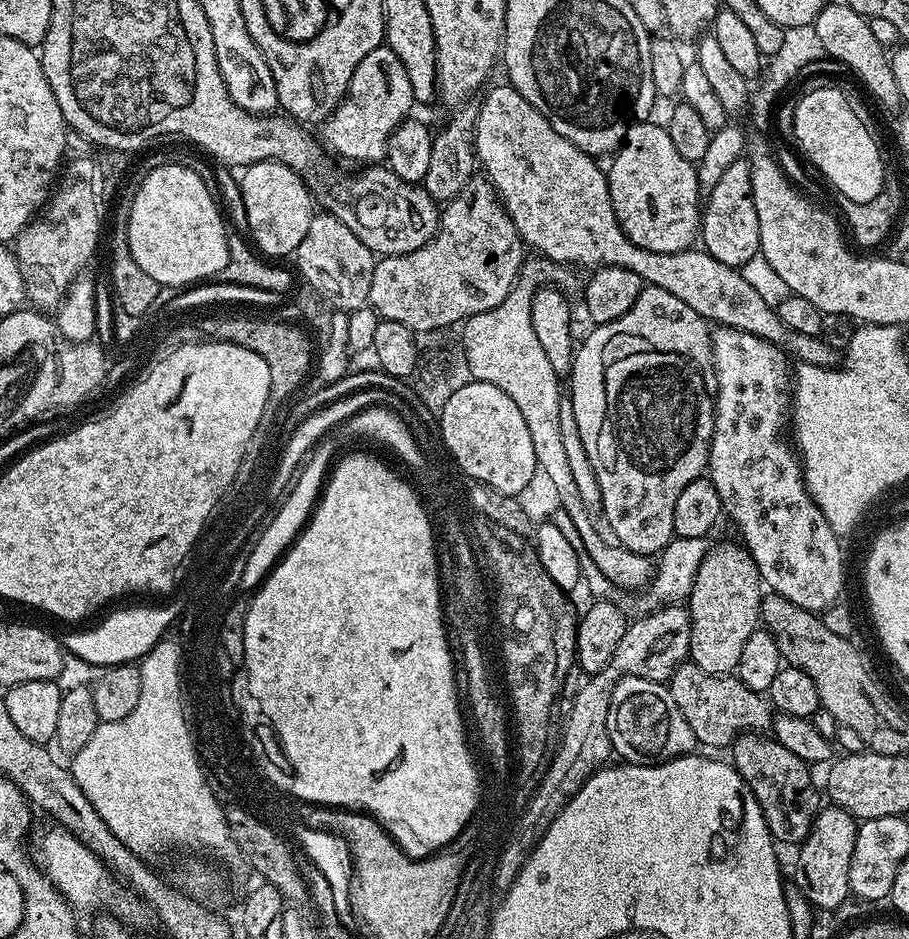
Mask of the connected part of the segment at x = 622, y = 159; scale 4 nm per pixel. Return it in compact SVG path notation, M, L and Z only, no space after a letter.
M637 122L630 125L624 135L624 143L611 157L612 165L606 168L610 202L622 230L638 246L655 252L681 252L697 243L700 230L702 193L696 177L697 165L678 154L663 123L652 123Z

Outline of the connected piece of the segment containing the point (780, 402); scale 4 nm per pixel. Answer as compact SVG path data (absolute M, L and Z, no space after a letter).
M720 326L712 332L712 365L716 371L716 429L712 435L706 476L707 479L711 480L714 490L718 490L723 515L727 519L729 516L744 534L744 538L742 538L743 545L754 558L754 562L760 571L761 581L767 587L769 584L772 587L769 589L775 595L790 598L790 602L794 602L794 606L802 606L808 612L820 614L823 613L825 608L841 599L840 591L844 588L844 552L840 549L841 537L830 526L830 522L826 522L822 510L818 510L818 506L812 501L812 496L808 492L808 487L804 485L804 470L795 447L790 443L787 435L785 435L786 437L780 436L780 431L783 428L785 431L786 413L790 408L790 372L789 369L788 372L784 369L784 364L776 357L776 352L778 352L777 345L758 338L749 332L740 332L737 328Z

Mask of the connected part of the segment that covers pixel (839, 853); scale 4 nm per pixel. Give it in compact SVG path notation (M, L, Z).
M821 807L816 813L810 834L799 845L794 883L801 888L813 909L833 910L850 893L850 858L854 856L854 838L858 820L846 809Z

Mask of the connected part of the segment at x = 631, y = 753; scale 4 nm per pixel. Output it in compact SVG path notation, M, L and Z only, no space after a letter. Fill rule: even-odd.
M636 676L621 678L613 690L608 732L613 753L625 763L649 764L687 756L698 741L690 722L678 710L671 689L661 682Z

